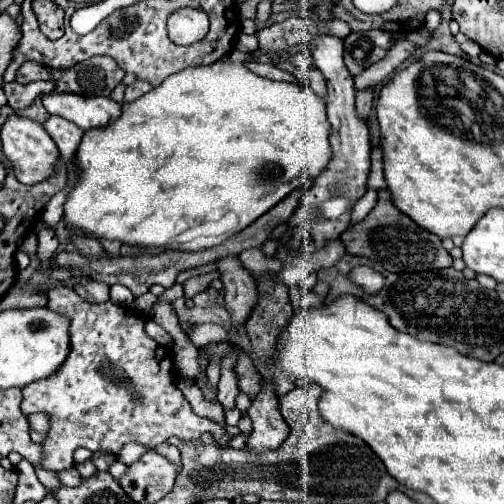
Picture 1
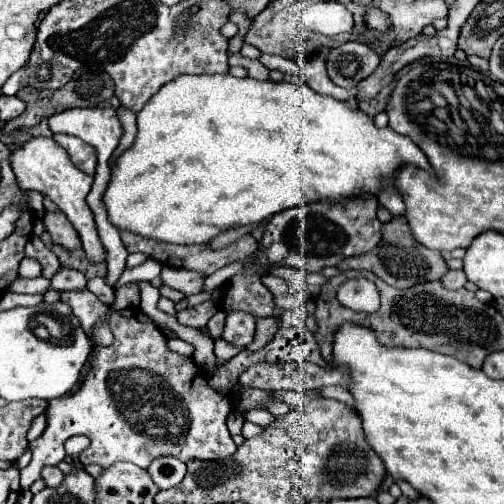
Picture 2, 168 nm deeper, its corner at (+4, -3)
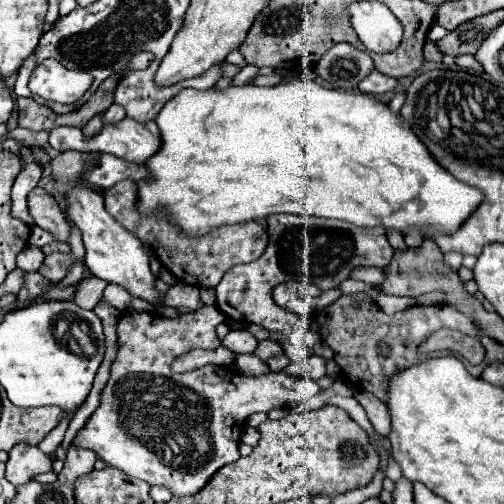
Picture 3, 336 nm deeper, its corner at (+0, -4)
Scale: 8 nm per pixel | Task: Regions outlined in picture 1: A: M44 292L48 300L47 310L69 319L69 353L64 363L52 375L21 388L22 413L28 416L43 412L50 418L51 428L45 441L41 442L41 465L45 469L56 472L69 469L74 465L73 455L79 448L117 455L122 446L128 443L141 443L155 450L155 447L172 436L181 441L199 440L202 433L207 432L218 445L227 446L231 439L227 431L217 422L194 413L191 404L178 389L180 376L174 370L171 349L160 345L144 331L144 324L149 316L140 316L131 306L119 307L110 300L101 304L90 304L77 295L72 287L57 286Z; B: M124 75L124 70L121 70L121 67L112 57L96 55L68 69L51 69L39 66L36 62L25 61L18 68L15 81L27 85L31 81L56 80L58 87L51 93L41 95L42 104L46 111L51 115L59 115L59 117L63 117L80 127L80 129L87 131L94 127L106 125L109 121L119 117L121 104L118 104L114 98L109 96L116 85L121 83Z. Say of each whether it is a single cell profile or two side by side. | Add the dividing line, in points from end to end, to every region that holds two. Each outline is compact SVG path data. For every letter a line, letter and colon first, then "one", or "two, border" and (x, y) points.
A: one
B: two, border (54, 91), (81, 94), (108, 96)

